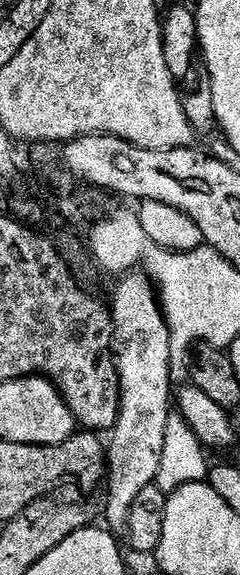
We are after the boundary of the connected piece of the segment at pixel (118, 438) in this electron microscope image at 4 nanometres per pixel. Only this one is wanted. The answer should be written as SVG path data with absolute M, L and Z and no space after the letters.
M132 270L122 277L123 280L115 288L115 301L110 301L111 310L111 327L113 329L113 355L115 358L115 369L119 375L119 417L115 423L115 427L109 433L109 443L105 448L105 470L107 488L107 521L106 527L112 533L119 534L127 527L127 519L133 510L133 502L137 499L137 494L141 494L141 490L145 490L145 486L155 483L155 475L157 474L157 466L161 466L161 450L165 448L165 422L169 422L173 411L173 377L171 374L171 331L167 325L167 318L163 315L163 306L159 302L157 289L150 279L142 271Z

